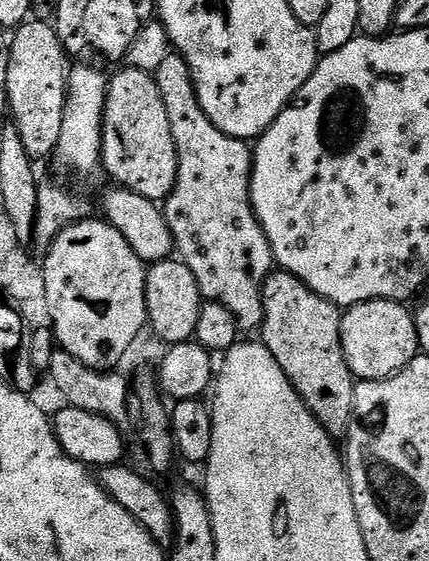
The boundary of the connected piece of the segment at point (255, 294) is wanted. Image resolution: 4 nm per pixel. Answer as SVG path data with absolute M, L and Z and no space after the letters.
M170 52L167 60L159 64L155 77L163 96L163 105L167 108L167 120L171 120L171 136L175 136L177 145L177 183L171 196L163 203L176 253L185 261L187 268L195 272L202 299L223 304L223 308L233 313L242 331L260 331L261 321L265 318L263 284L273 273L275 263L273 249L263 232L251 198L253 151L250 143L246 139L232 138L219 132L219 128L207 120L197 99L197 89L193 87L189 66L180 54Z

